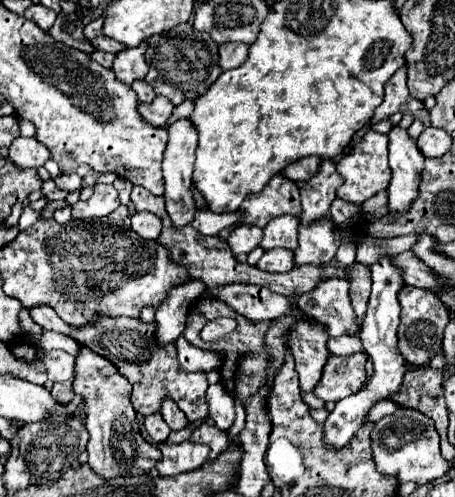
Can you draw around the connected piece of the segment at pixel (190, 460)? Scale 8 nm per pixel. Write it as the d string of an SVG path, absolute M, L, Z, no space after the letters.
M191 440L181 444L161 442L157 448L161 450L161 460L155 464L155 468L161 476L175 476L181 472L197 470L207 462L209 456L209 448L205 444L195 444Z

